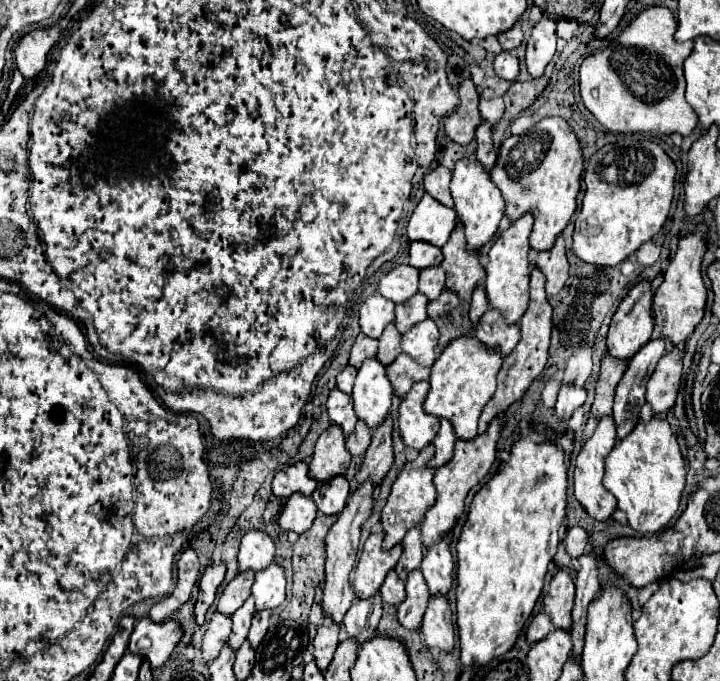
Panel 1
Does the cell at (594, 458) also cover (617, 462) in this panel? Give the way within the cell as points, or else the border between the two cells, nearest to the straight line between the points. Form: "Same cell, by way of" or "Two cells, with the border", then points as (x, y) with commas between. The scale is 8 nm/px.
Two cells, with the border (617, 502), (614, 495), (604, 488), (602, 480), (605, 474), (605, 461), (607, 461), (608, 454), (612, 453), (612, 448), (614, 448), (618, 440)

